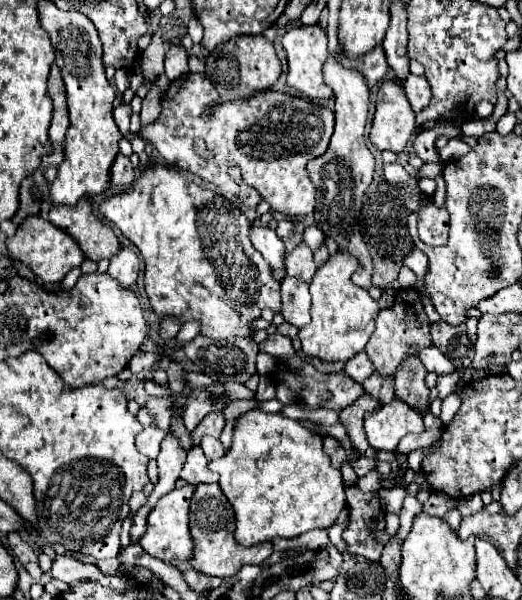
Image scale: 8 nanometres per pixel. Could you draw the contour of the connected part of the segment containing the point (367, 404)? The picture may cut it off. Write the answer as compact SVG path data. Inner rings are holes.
M362 394L352 406L340 412L340 422L348 426L350 442L358 448L358 452L366 458L374 458L376 450L370 450L364 434L364 412L378 408L378 400L370 398L370 394Z

